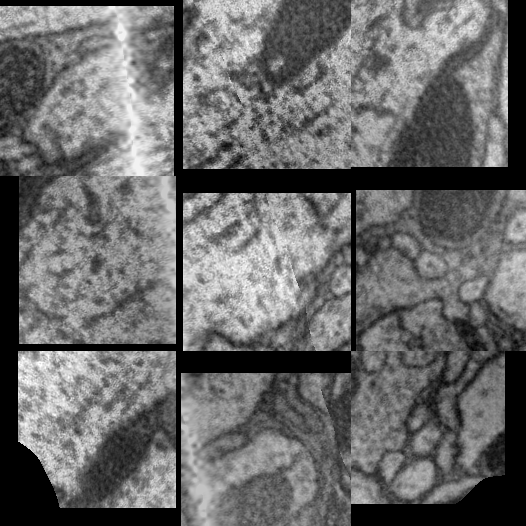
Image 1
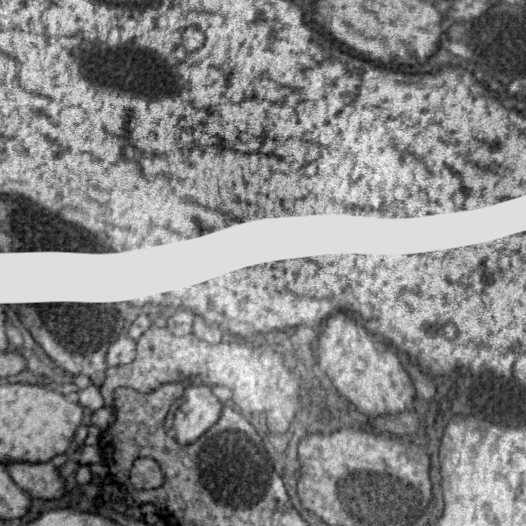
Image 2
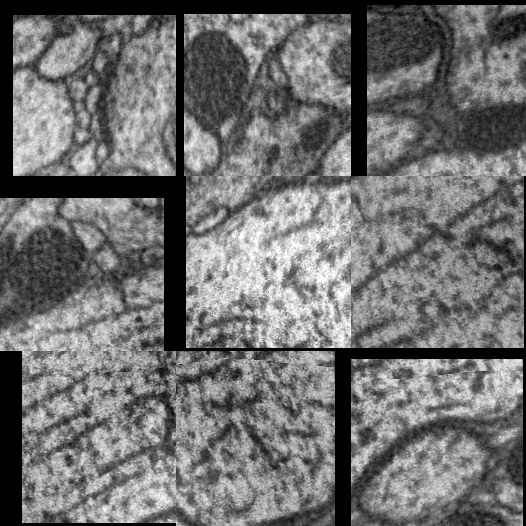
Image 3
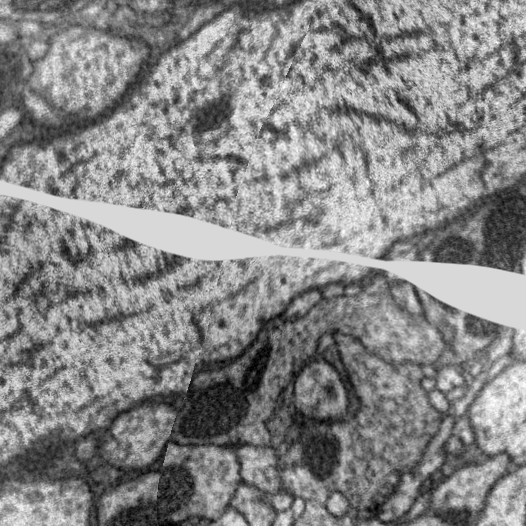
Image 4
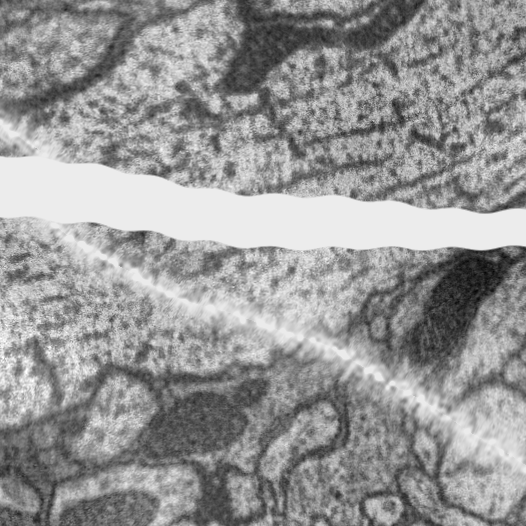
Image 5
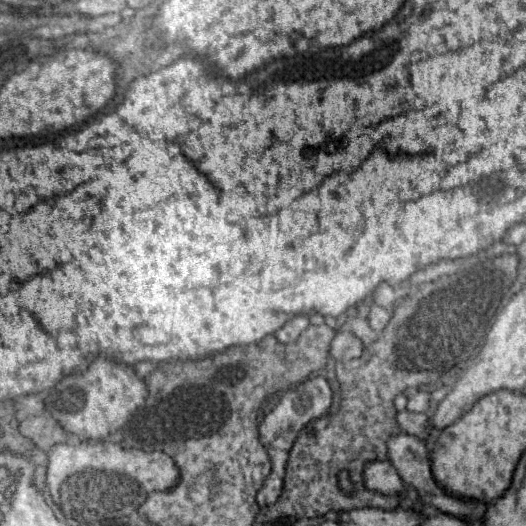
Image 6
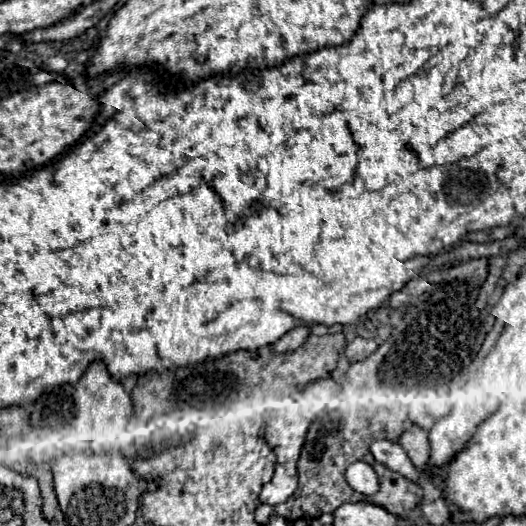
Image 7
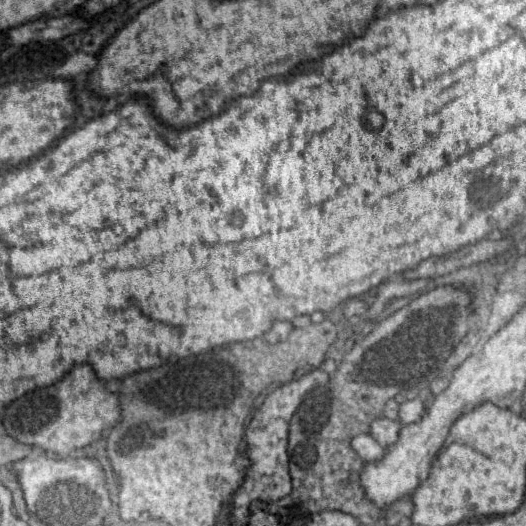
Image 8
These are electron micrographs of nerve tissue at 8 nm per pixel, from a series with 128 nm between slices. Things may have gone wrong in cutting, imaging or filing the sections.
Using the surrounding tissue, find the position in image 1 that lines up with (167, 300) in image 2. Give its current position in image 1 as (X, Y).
(364, 230)

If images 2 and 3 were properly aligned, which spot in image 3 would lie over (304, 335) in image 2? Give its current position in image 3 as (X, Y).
(291, 192)

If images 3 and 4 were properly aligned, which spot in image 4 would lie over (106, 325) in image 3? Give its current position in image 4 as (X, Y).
(399, 190)

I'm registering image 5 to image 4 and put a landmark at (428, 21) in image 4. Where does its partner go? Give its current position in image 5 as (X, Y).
(444, 51)

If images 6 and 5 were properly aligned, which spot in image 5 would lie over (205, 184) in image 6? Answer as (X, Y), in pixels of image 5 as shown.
(200, 150)

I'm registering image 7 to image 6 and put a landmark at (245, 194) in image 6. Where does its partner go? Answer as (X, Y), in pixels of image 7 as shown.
(248, 196)

